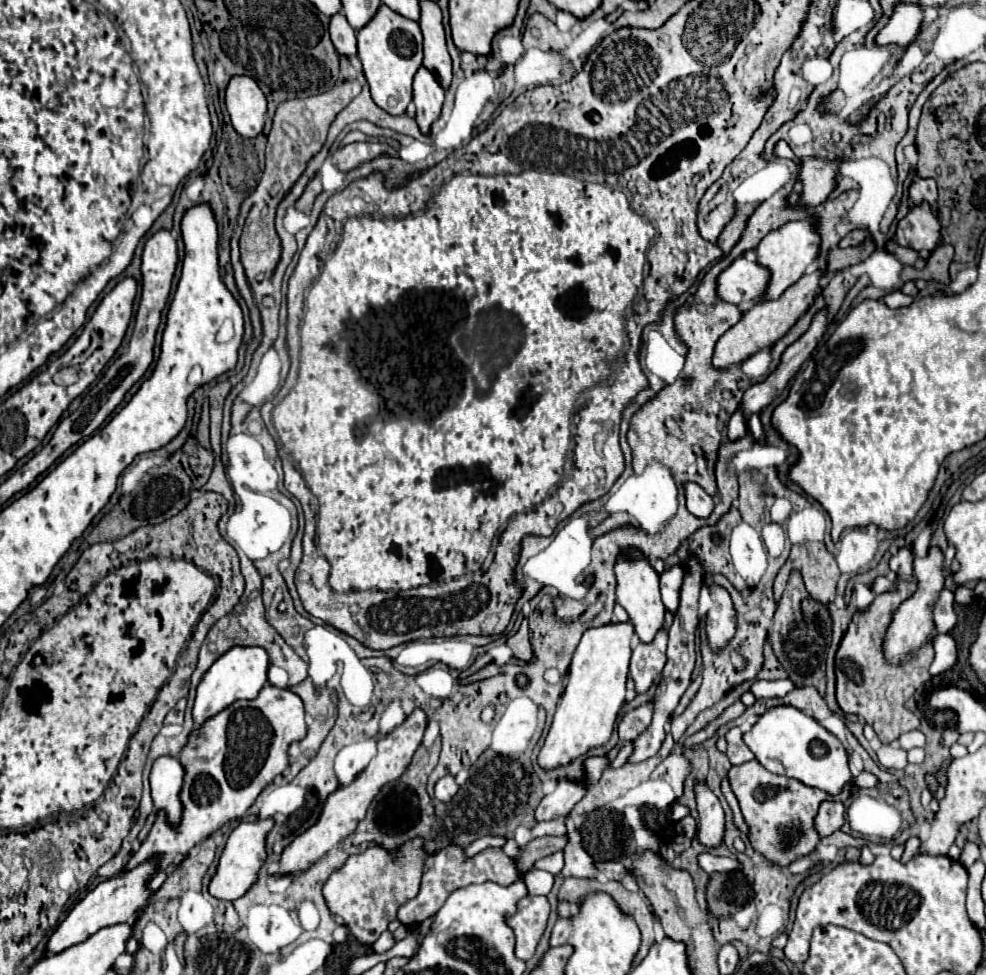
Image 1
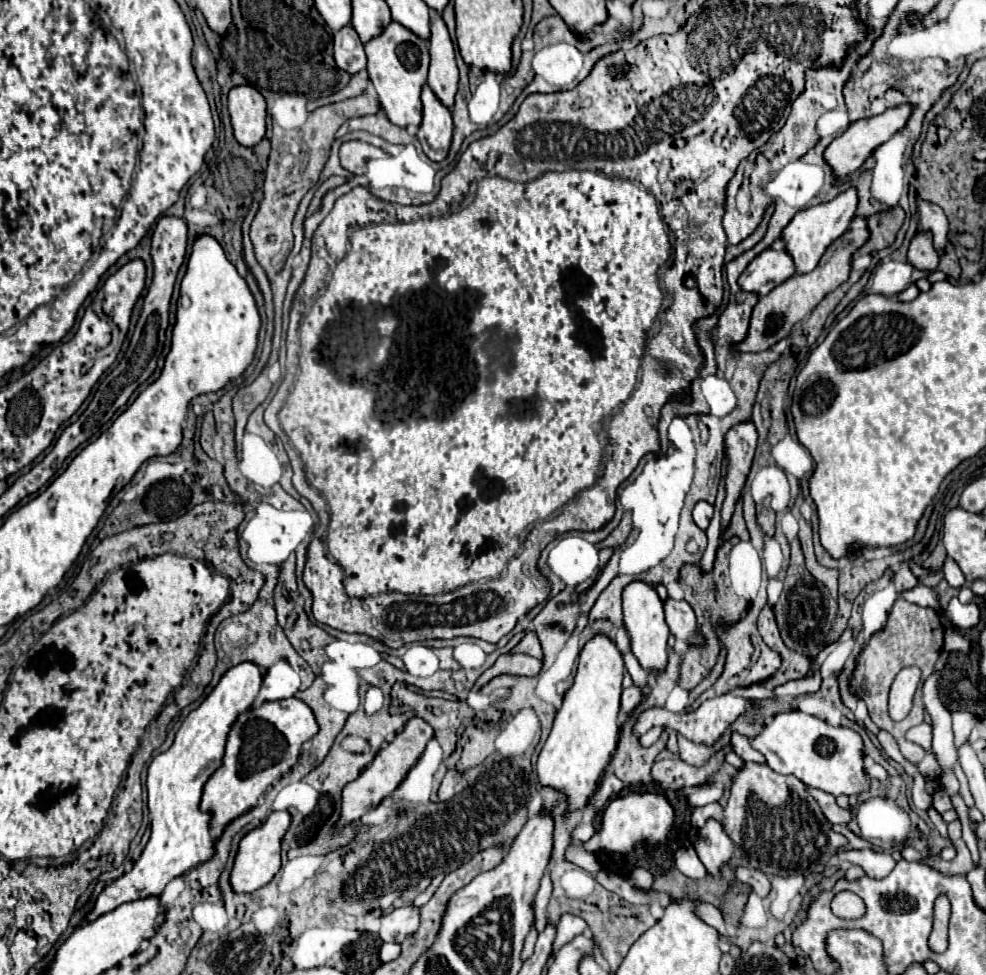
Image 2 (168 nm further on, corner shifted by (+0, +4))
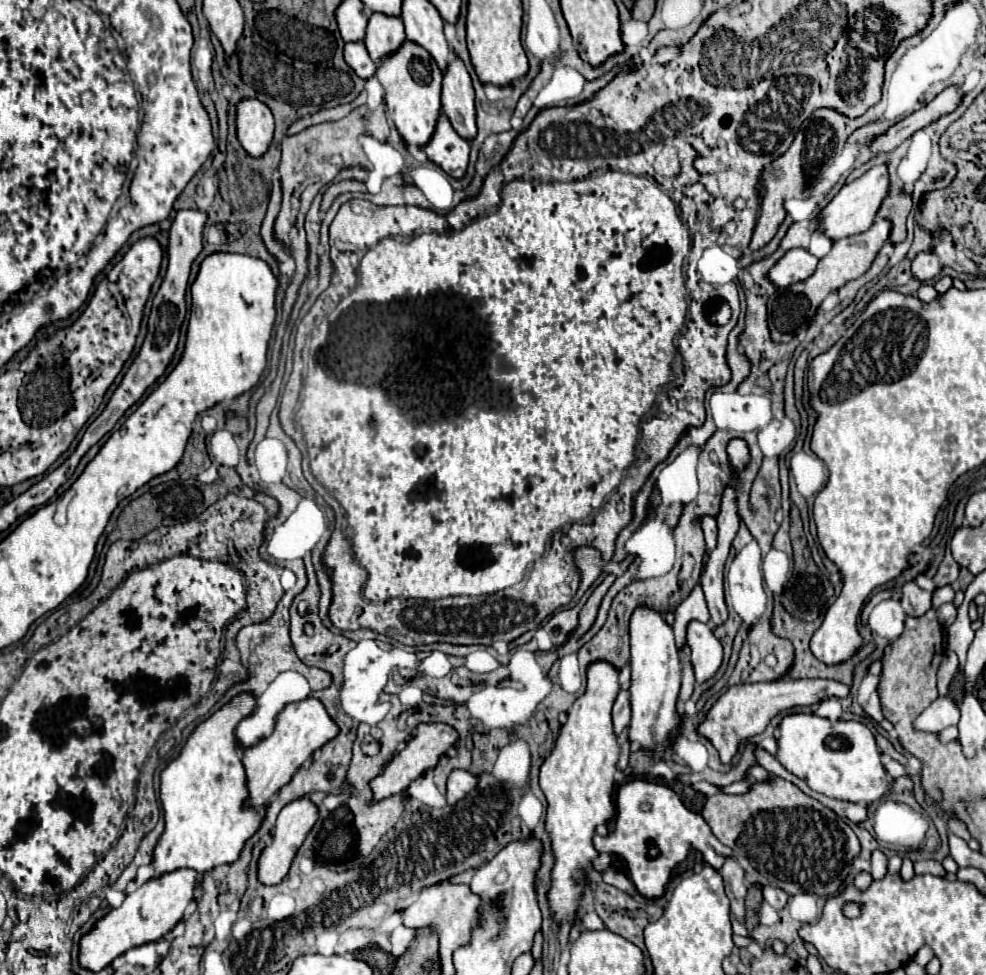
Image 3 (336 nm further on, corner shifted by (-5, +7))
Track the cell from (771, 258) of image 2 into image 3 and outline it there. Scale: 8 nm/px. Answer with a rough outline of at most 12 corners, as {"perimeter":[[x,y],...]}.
{"perimeter":[[790,249],[768,271],[776,287],[808,279],[818,257]]}

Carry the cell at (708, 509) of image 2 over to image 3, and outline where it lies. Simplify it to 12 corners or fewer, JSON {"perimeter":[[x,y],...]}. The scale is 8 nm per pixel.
{"perimeter":[[700,517],[708,549],[716,547],[716,519]]}

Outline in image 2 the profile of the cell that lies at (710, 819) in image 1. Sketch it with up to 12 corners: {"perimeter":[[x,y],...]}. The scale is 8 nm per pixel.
{"perimeter":[[709,820],[695,850],[713,878],[733,856],[731,838]]}

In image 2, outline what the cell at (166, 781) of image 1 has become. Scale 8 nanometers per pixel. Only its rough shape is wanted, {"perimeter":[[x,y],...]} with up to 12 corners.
{"perimeter":[[239,664],[147,772],[151,838],[85,922],[213,858],[203,786],[261,672]]}

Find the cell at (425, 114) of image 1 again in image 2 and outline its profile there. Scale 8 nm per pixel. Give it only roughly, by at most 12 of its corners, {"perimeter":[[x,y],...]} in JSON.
{"perimeter":[[423,88],[417,140],[429,160],[447,158],[451,112]]}

